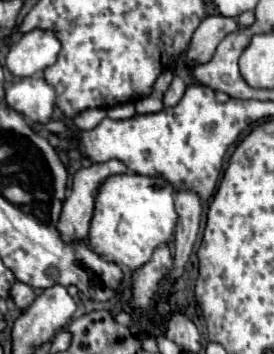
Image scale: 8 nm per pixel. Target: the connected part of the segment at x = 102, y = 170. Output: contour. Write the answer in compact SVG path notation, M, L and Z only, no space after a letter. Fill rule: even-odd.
M106 161L106 163L92 163L90 167L82 167L72 185L72 193L64 203L64 209L58 219L60 239L64 243L84 241L88 235L92 211L94 211L94 197L98 193L100 183L118 173L126 173L126 165L122 161Z

